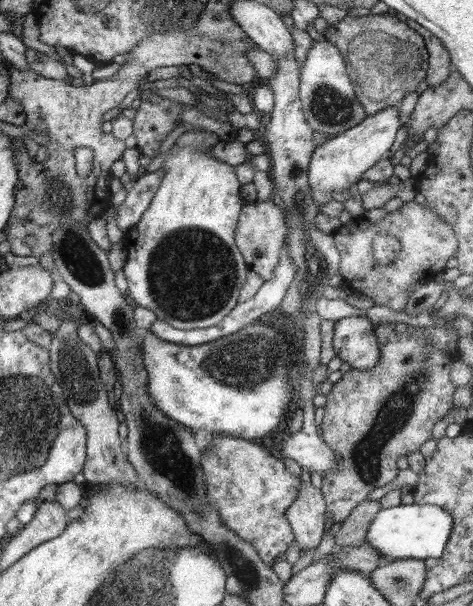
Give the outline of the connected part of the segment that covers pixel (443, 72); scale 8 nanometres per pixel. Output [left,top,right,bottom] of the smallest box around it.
[411,23,452,86]

